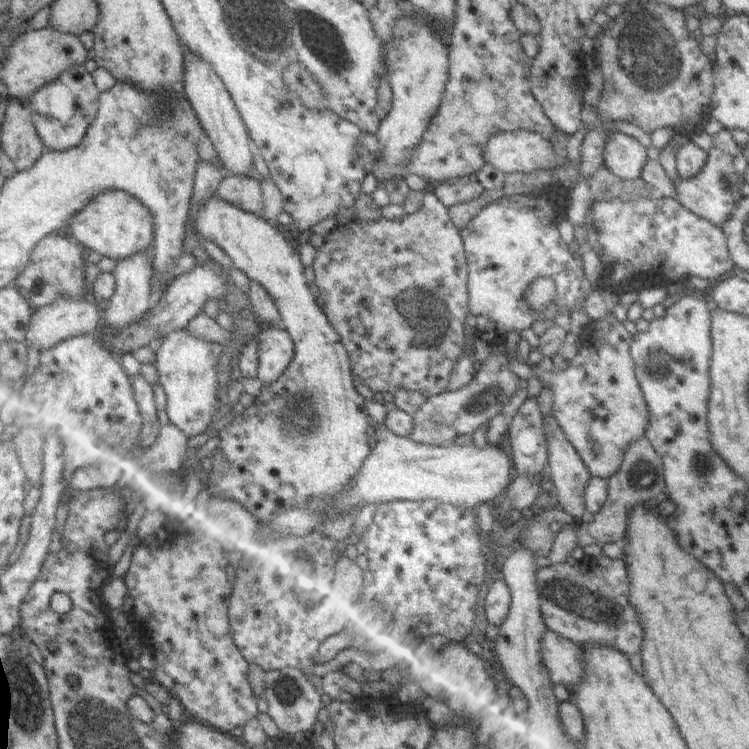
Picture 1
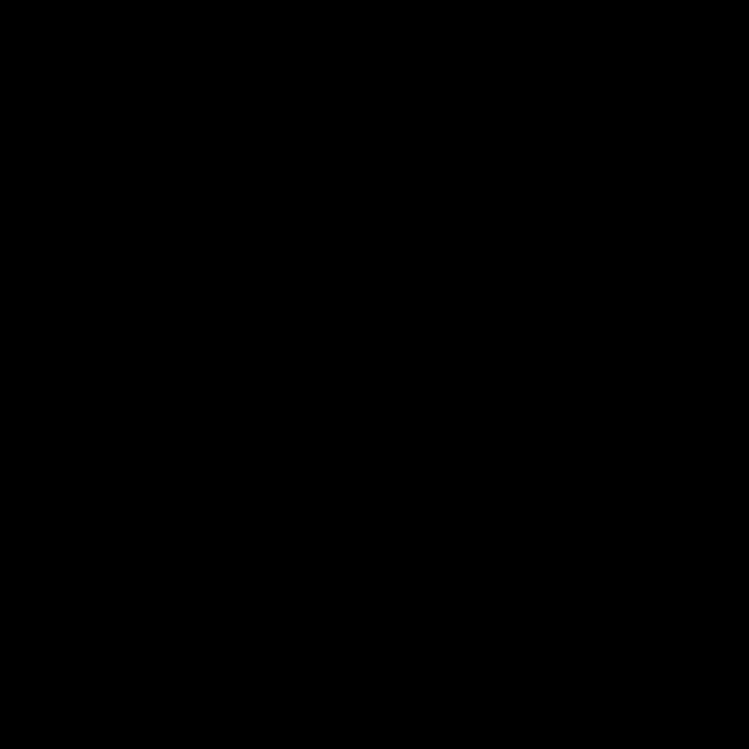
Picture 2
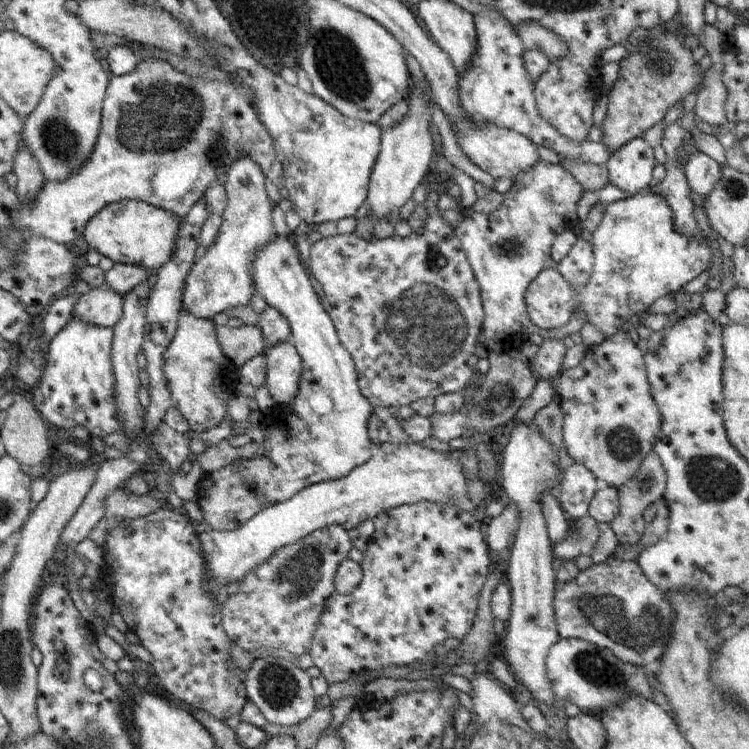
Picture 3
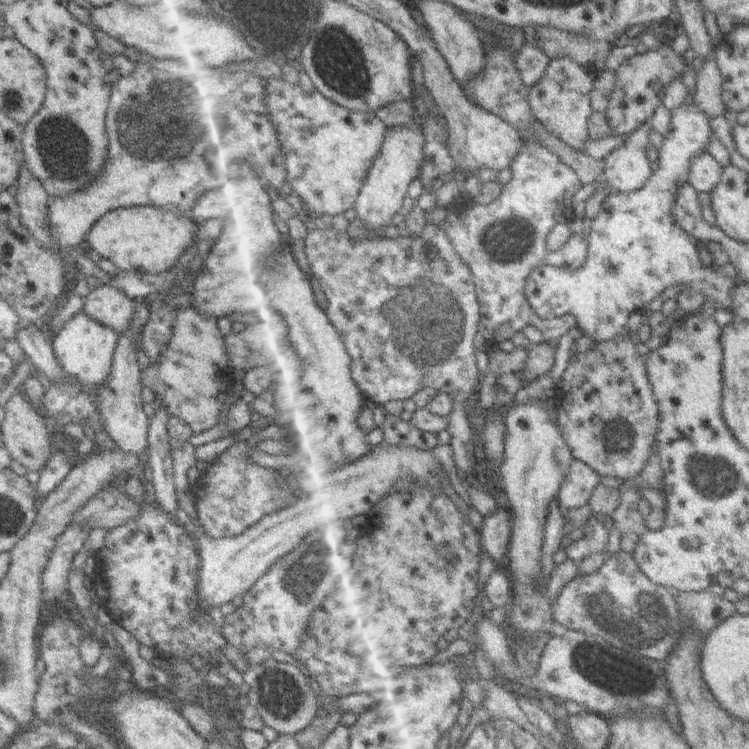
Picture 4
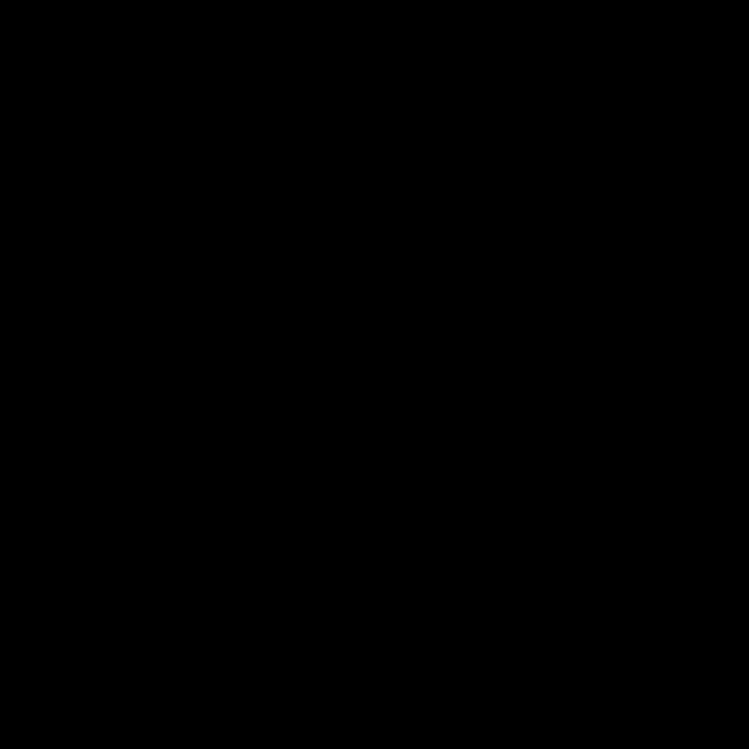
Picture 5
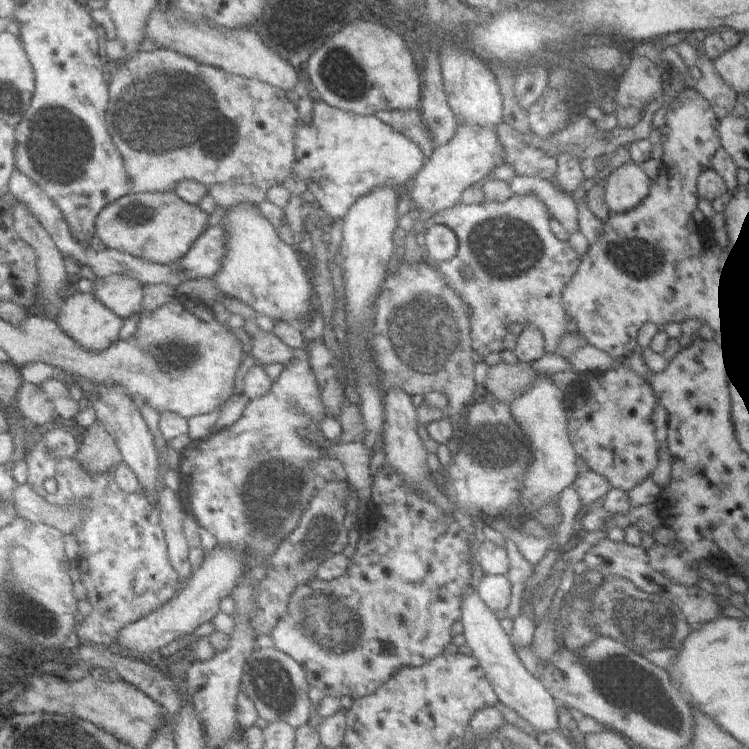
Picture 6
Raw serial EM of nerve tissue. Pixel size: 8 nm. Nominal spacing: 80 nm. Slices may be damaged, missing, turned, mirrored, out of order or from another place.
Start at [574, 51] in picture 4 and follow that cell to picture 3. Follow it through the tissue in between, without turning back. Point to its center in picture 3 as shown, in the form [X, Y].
[534, 36]

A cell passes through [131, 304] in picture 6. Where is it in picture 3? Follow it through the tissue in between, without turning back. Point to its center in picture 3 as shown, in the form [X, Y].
[103, 308]

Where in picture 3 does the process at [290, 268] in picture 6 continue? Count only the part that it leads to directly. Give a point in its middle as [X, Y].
[222, 278]

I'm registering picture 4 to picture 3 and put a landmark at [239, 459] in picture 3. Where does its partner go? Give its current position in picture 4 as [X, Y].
[241, 466]

